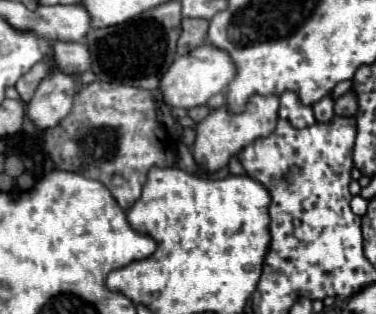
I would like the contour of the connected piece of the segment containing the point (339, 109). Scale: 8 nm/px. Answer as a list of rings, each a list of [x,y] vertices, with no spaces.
[[[349,90],[347,94],[343,94],[335,100],[335,114],[355,116],[355,112],[357,112],[357,94],[353,90]]]

